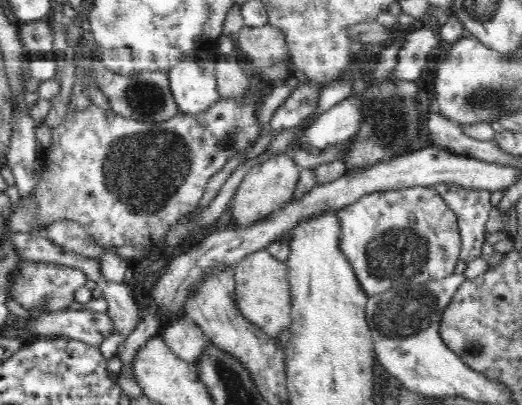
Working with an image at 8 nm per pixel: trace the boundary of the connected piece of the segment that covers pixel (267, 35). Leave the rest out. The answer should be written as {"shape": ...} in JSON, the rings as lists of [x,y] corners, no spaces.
{"shape":[[[268,23],[259,27],[241,28],[234,36],[235,50],[247,59],[287,59],[289,49],[285,34]]]}

